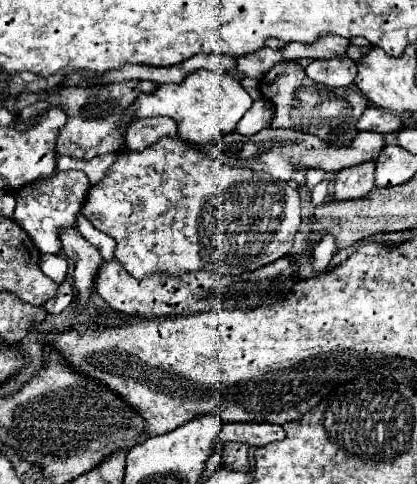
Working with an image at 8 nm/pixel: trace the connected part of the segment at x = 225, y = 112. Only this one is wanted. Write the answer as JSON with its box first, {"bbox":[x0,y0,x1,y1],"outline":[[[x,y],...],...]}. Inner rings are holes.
{"bbox":[128,72,252,144],"outline":[[[196,72],[196,76],[188,76],[182,84],[160,84],[156,88],[154,94],[144,94],[138,96],[138,100],[128,108],[132,118],[150,118],[150,116],[168,116],[176,122],[178,126],[178,136],[190,144],[206,144],[214,138],[220,138],[224,134],[234,132],[238,120],[246,114],[246,110],[252,106],[252,98],[248,96],[248,92],[240,86],[240,82],[236,78],[232,78],[232,74],[228,72]]]}

